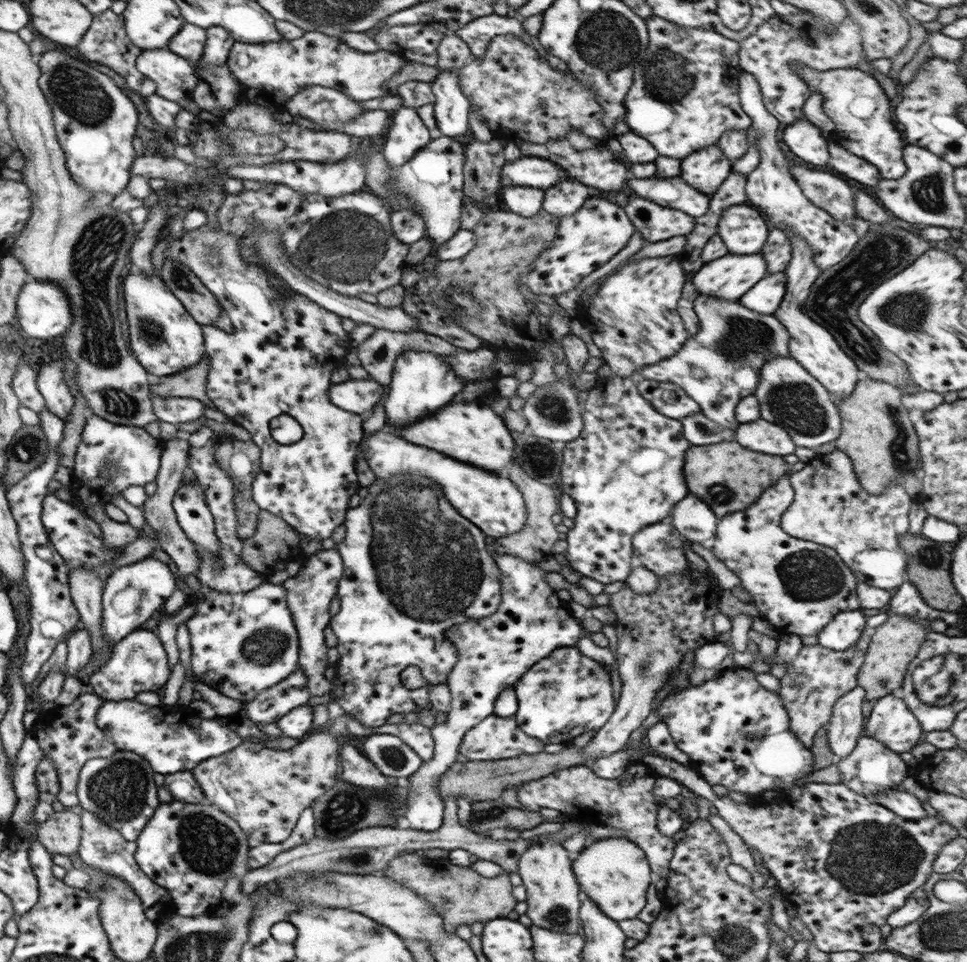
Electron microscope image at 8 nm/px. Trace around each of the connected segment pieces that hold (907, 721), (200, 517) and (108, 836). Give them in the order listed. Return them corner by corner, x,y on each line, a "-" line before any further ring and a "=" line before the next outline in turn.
897,693
875,700
871,714
864,720
863,736
878,740
898,755
901,752
910,752
911,748
917,744
917,740
921,738
921,732
921,726
=
195,480
181,482
171,505
176,523
185,536
217,559
219,543
214,533
212,514
205,503
201,486
195,483
=
81,810
78,814
81,825
81,840
76,852
83,865
106,872
109,876
124,880
130,889
139,897
145,918
159,924
156,920
164,920
166,916
175,914
176,906
165,888
153,882
138,866
134,859
135,842
127,842
119,836
119,832
99,820
92,812

